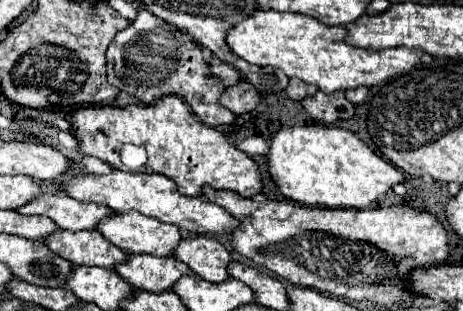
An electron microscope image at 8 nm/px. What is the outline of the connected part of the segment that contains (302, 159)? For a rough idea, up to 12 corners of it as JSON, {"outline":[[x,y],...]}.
{"outline":[[352,131],[272,137],[268,173],[310,207],[370,209],[404,181]]}

